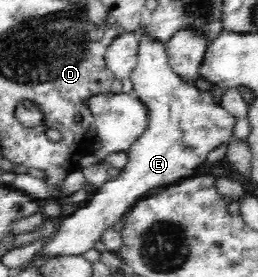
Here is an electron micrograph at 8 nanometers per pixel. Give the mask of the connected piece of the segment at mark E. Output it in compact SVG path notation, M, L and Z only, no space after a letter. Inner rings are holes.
M144 35L139 39L137 67L131 72L133 91L147 108L146 131L132 143L127 164L118 177L110 178L99 190L83 197L83 204L73 204L58 220L56 233L41 248L45 255L82 255L100 241L102 233L124 217L137 201L157 194L162 188L194 176L210 151L222 143L230 144L236 118L215 103L212 91L204 92L184 84L170 68L166 45Z

